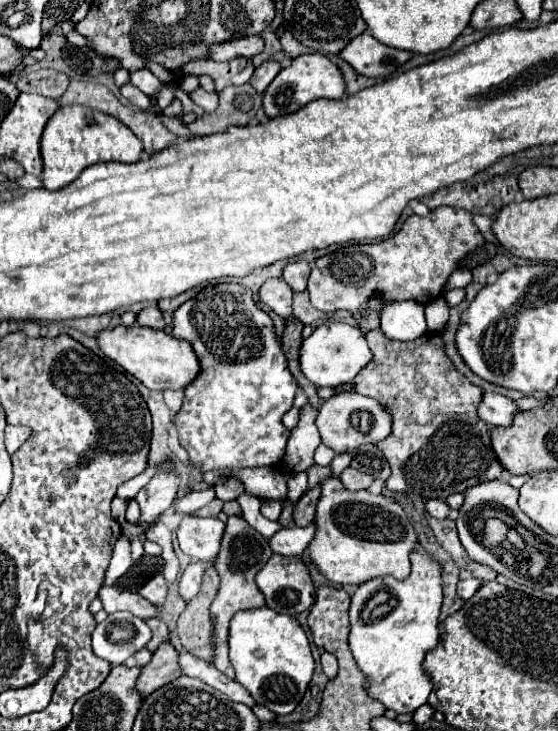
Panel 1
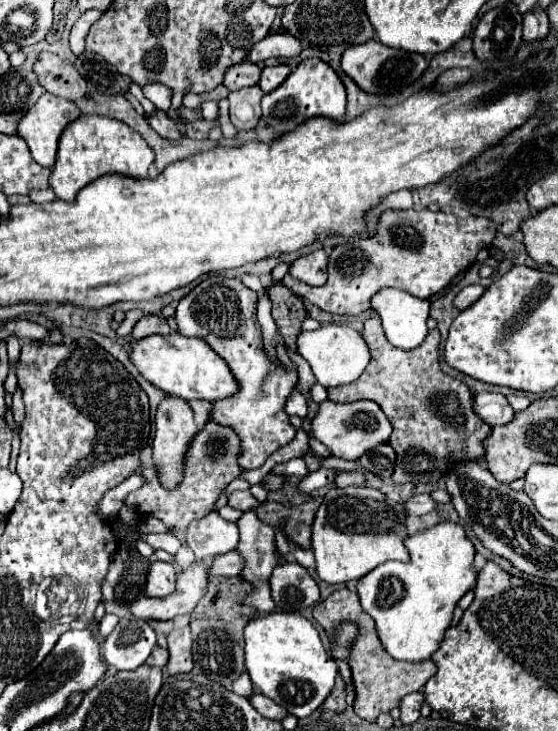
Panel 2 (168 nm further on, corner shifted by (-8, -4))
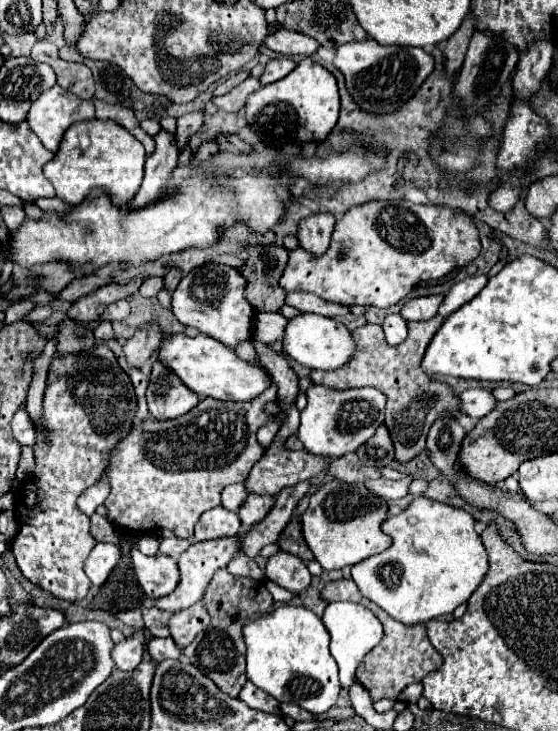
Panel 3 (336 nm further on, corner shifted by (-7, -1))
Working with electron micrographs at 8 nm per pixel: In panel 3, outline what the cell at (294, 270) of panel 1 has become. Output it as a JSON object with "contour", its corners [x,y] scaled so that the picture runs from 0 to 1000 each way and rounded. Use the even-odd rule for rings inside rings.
{"contour":[[[563,293],[541,304],[534,317],[534,331],[548,345],[559,345],[566,353],[577,350],[591,337],[591,323],[599,315],[599,295],[595,293]]]}

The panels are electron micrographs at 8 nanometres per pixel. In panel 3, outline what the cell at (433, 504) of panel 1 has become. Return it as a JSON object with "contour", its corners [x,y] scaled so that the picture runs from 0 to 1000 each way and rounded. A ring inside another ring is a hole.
{"contour":[[[677,654],[677,657],[656,657],[652,665],[692,681],[692,684],[717,684],[724,679],[731,679],[731,668],[735,668],[738,654],[720,654],[720,657],[692,657],[692,654]]]}

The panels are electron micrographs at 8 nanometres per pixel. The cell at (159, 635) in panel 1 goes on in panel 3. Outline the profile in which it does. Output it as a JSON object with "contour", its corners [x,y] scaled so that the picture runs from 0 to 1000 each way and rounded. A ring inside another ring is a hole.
{"contour":[[[258,832],[254,834],[254,843],[258,843],[258,859],[280,870],[280,873],[297,873],[305,870],[301,867],[301,848],[305,848],[305,837],[290,837],[283,832]]]}

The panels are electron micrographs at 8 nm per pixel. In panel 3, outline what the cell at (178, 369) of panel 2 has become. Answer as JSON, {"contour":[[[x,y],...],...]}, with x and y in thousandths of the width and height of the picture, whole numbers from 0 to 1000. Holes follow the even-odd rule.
{"contour":[[[301,457],[301,465],[287,471],[280,482],[283,492],[312,509],[323,523],[348,534],[358,544],[387,544],[387,547],[448,547],[459,544],[466,536],[473,536],[484,525],[484,517],[477,509],[462,501],[448,501],[444,495],[430,492],[419,479],[409,473],[398,473],[398,468],[369,460],[369,457]]]}

